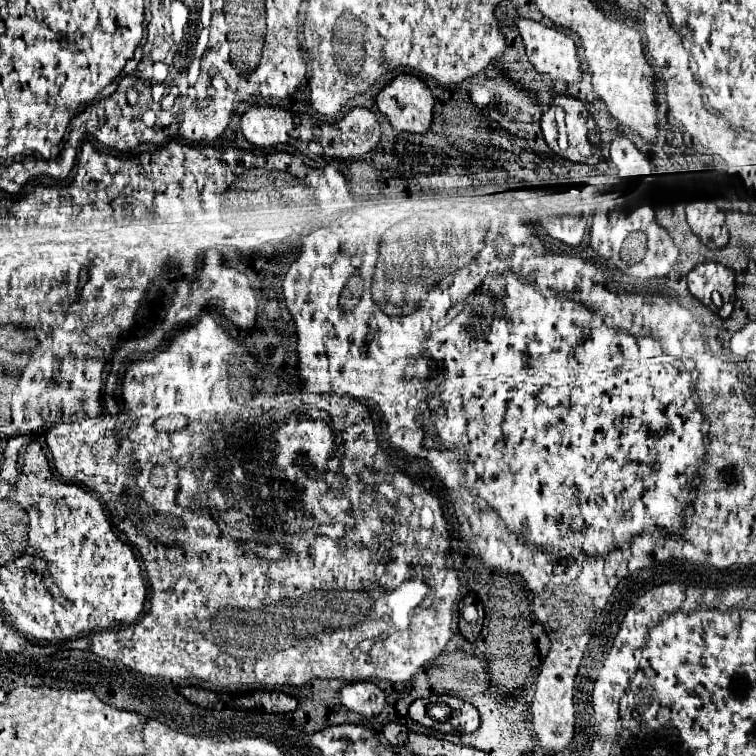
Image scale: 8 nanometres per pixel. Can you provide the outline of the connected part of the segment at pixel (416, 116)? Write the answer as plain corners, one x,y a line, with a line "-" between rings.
397,74
385,84
375,106
397,132
427,132
433,114
433,96
423,80
411,74

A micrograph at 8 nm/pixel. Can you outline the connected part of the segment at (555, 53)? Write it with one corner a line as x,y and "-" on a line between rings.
517,18
515,26
521,32
527,58
537,72
549,74
551,80
555,80
555,82
573,84
573,82
581,80
581,70
579,70
579,62
577,62
577,46
573,42
573,38
569,38
567,34
563,34
555,28
549,28
549,26
543,26
539,22
525,20
525,18

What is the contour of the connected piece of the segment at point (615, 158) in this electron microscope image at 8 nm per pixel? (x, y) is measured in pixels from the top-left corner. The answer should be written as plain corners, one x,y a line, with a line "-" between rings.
617,134
613,138
609,146
609,156
619,170
619,178
645,178
651,174
651,164
645,154
641,154
635,144
623,134

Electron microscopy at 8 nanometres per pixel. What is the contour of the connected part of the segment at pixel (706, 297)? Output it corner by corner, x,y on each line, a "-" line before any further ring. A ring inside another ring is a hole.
701,262
689,274
689,292
701,300
711,310
719,312
719,316
727,318
735,306
735,272
719,262
-
713,294
721,296
721,304
717,306

